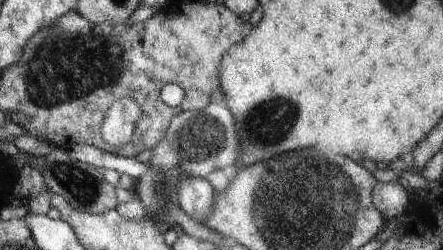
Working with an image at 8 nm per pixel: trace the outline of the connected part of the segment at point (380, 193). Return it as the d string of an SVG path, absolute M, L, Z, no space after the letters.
M376 181L370 194L372 207L384 218L385 222L403 214L409 207L405 189L396 181L380 183Z

